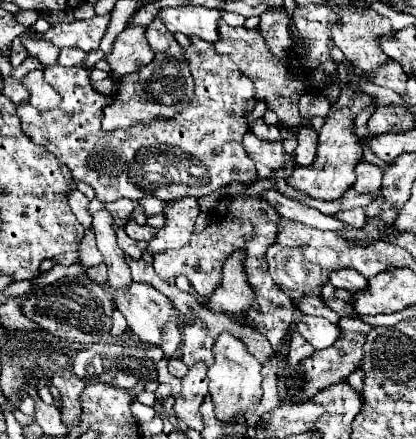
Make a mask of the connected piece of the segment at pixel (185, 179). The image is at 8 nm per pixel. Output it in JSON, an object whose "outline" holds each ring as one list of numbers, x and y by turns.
{"outline":[[191,36,191,44,185,48,185,58,195,80,195,100,191,100,189,108,167,120,151,120,147,124,133,124,113,132,101,130,103,106,113,104,113,96,97,94,89,84,87,70,75,66,45,66,43,72,47,74,47,82,55,84,57,92,63,96,63,102,51,112,39,112,29,102,17,105,16,112,21,120,23,134,27,134,35,144,47,144,51,150,55,150,71,168,75,180,87,182,97,192,101,202,115,202,119,198,141,200,143,196,157,196,163,200,177,200,185,196,201,198,229,182,255,182,255,162,243,148,243,136,251,130,247,116,257,104,253,82,243,76,227,56,217,54,211,42,205,42,197,36]]}

